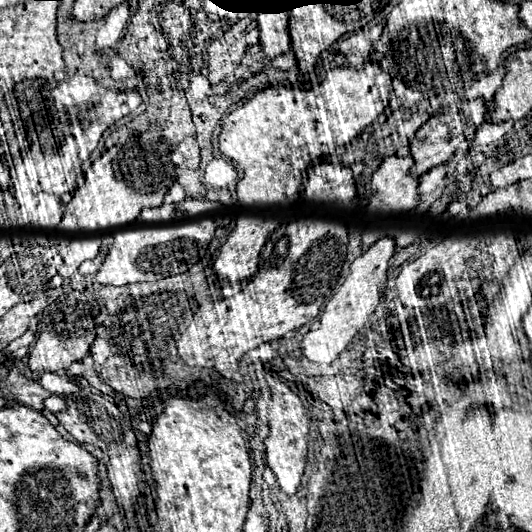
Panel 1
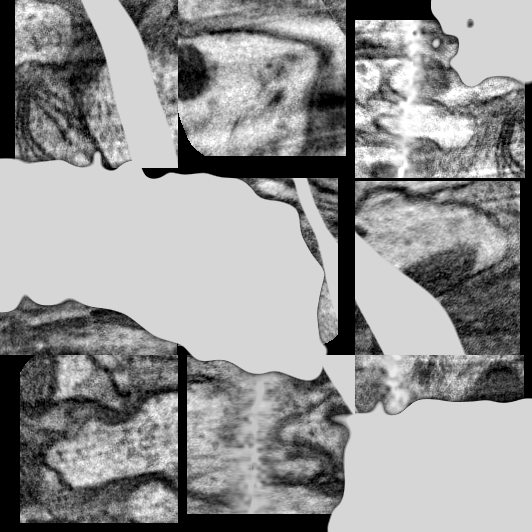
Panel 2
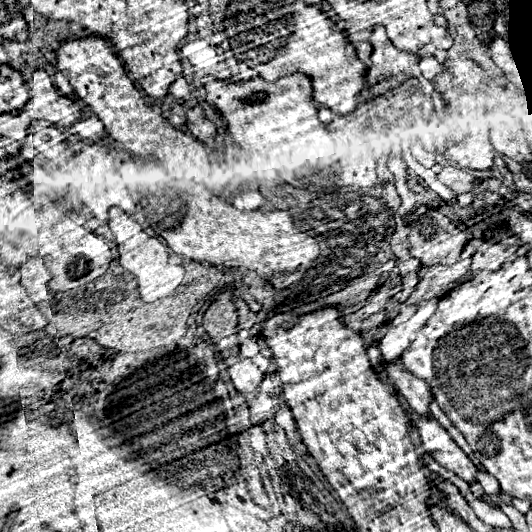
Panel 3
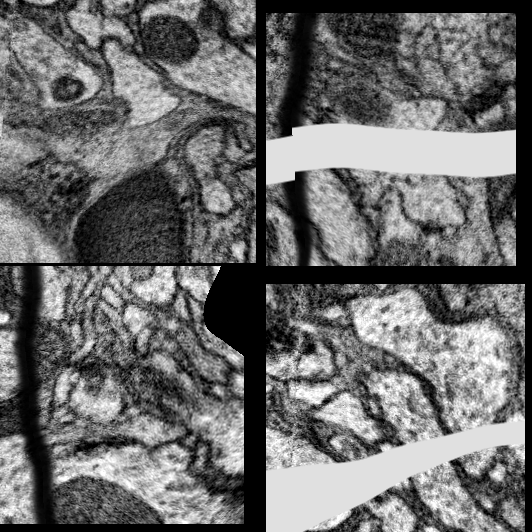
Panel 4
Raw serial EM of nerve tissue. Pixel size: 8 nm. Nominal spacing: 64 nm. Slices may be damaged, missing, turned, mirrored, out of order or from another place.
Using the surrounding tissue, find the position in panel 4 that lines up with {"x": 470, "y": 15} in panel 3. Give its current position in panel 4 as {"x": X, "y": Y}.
{"x": 490, "y": 194}

